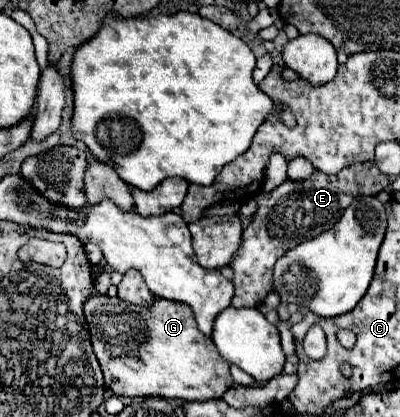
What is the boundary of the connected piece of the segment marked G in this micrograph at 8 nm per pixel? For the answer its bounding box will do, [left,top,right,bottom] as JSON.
[85,295,233,401]

